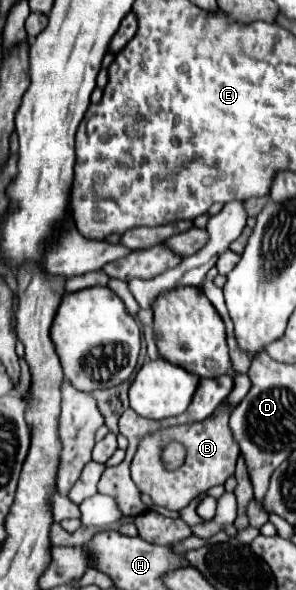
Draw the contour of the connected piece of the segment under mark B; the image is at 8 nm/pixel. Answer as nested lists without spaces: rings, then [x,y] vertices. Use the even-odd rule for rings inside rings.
[[[223,402],[203,422],[171,426],[171,432],[169,432],[171,442],[183,444],[186,450],[185,462],[175,470],[165,468],[161,456],[155,454],[155,434],[147,434],[139,442],[135,458],[131,462],[131,478],[137,484],[137,488],[143,494],[149,494],[157,506],[165,506],[167,510],[183,510],[193,498],[197,498],[211,486],[225,484],[225,480],[233,476],[235,462],[239,457],[239,444],[233,438],[233,432],[229,428],[231,412],[233,412],[233,406]]]

